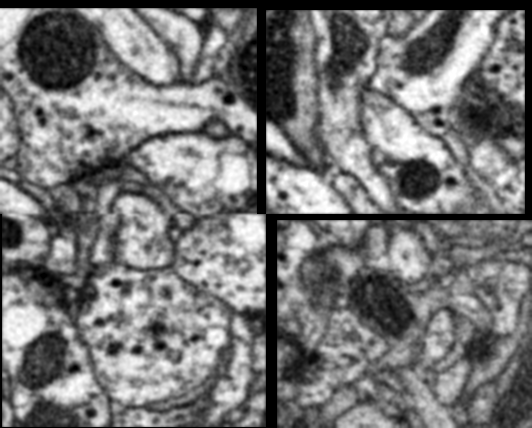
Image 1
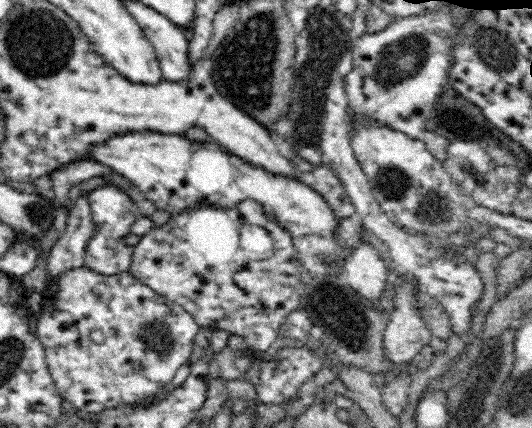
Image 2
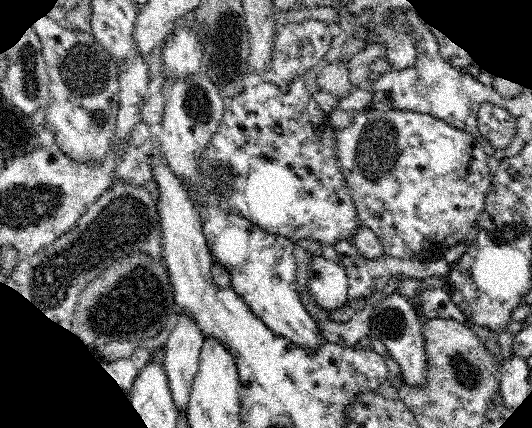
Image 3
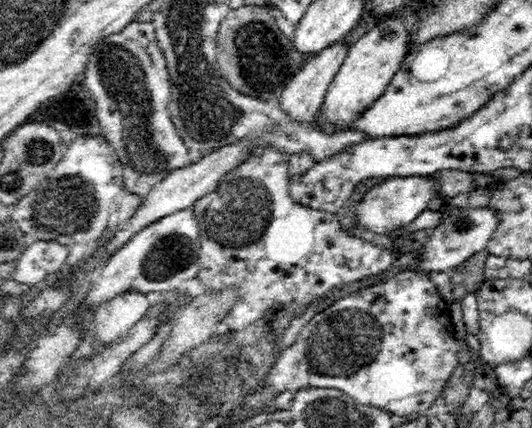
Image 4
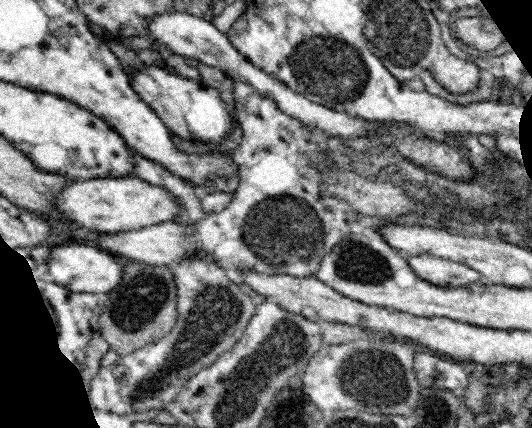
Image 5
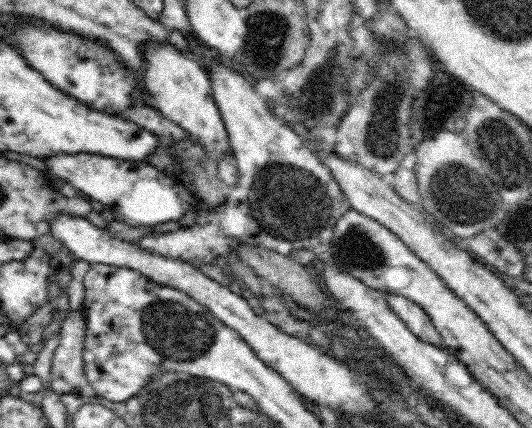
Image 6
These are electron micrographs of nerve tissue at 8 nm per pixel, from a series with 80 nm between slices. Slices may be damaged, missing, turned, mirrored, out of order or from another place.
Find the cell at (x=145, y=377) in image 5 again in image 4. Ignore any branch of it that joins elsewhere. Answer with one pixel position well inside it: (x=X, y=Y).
(x=207, y=114)

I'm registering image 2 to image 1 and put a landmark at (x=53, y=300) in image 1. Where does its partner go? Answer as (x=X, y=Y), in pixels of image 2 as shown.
(x=17, y=303)

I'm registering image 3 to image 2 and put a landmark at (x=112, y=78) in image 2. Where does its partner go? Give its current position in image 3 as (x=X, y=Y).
(x=245, y=378)

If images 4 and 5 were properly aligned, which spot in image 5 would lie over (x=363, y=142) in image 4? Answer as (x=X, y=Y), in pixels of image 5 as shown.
(x=154, y=169)

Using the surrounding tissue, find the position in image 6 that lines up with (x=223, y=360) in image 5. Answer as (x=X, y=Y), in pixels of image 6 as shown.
(x=363, y=81)

